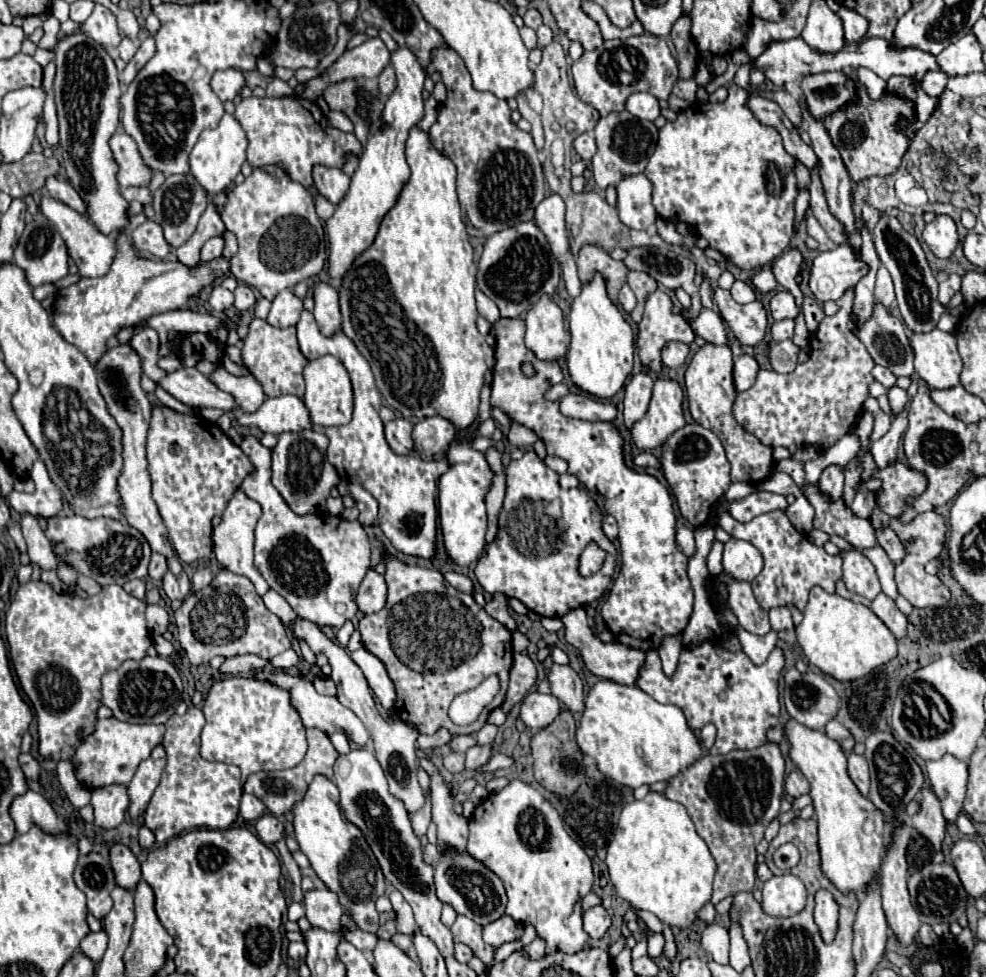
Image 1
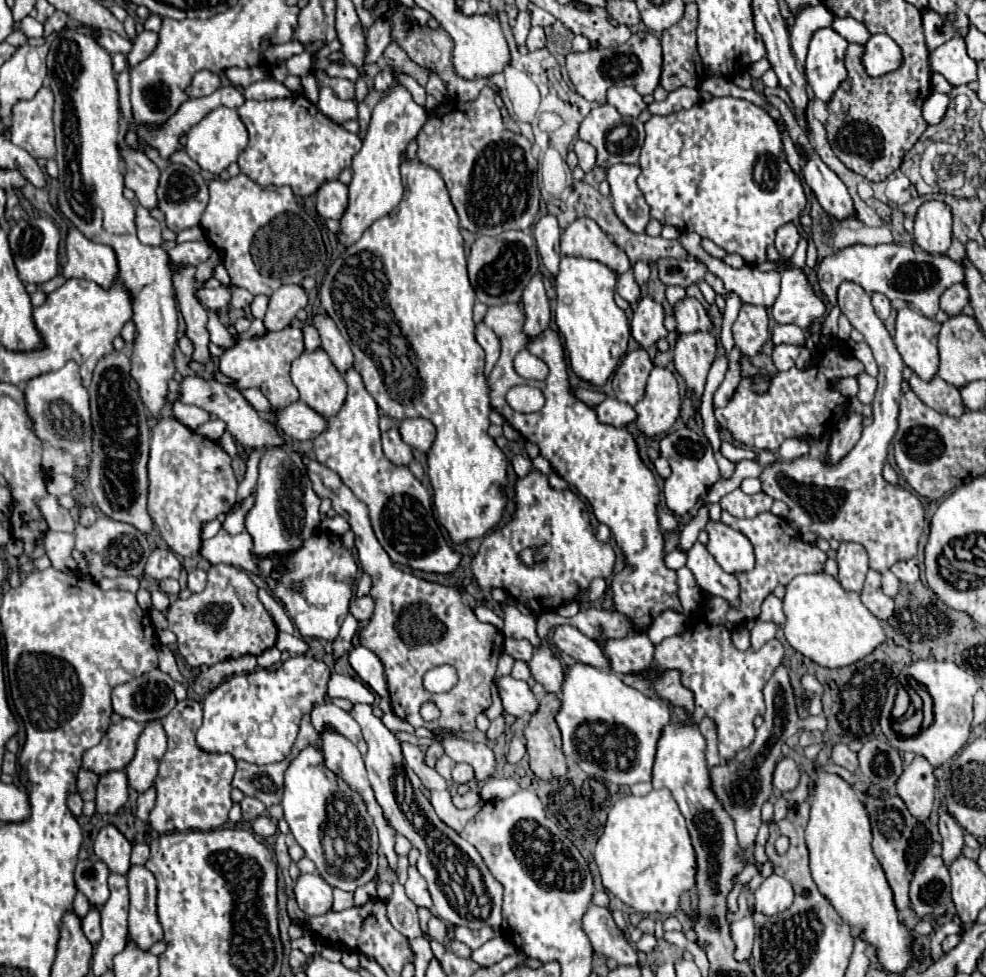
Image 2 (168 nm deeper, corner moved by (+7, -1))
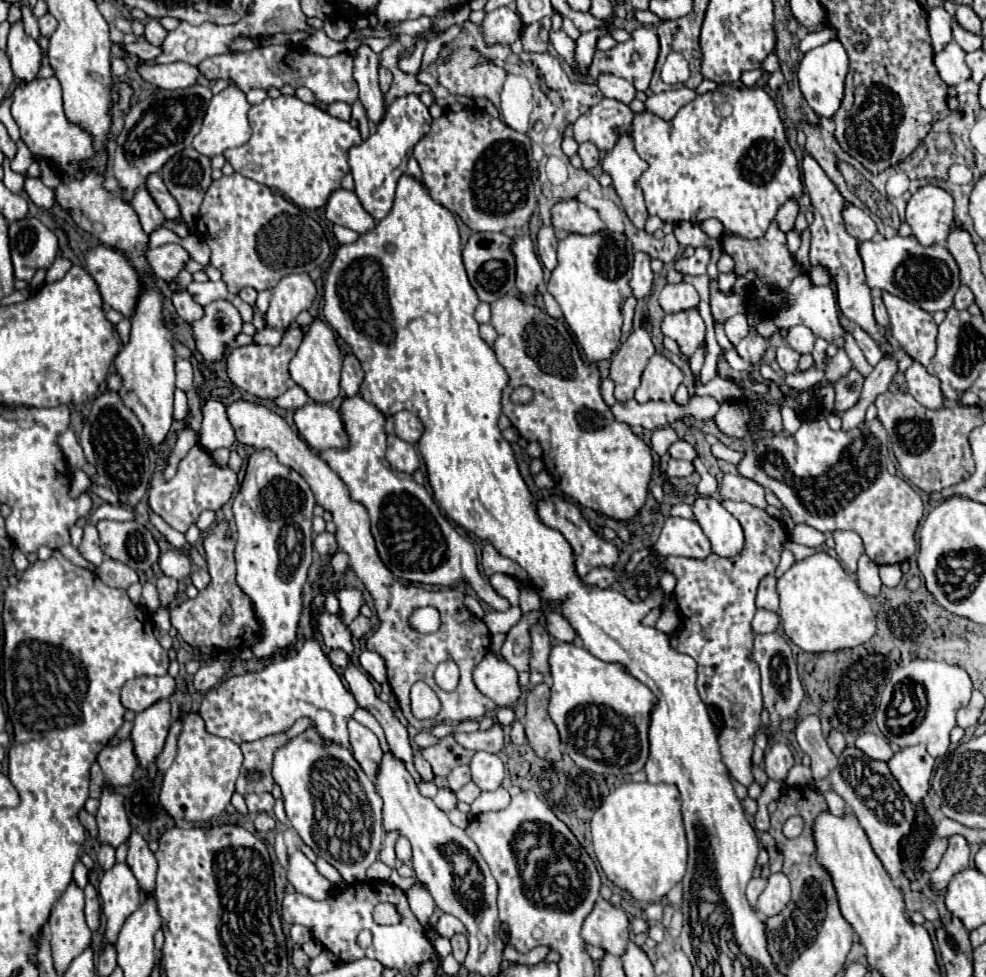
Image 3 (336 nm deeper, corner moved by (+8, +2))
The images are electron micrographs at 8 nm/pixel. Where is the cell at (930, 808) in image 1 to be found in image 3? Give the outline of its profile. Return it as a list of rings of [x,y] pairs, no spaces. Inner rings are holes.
[[[915,745],[901,749],[893,755],[889,761],[889,769],[905,795],[911,799],[913,805],[925,799],[929,787],[931,787],[931,775],[933,775],[935,759],[927,753],[925,745]]]

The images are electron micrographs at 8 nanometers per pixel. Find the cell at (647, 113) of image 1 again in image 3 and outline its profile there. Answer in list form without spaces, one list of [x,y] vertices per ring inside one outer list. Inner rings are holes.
[[[601,75],[599,81],[597,81],[597,87],[601,89],[601,93],[609,99],[617,99],[625,105],[629,105],[633,99],[635,99],[635,87],[623,79],[623,77],[617,77],[617,75]]]

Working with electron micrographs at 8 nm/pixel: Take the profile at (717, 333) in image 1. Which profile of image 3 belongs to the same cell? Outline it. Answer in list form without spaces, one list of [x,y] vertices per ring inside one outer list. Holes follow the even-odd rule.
[[[681,281],[679,285],[665,285],[659,293],[659,305],[665,313],[677,313],[677,311],[689,311],[697,309],[699,295],[693,285]]]

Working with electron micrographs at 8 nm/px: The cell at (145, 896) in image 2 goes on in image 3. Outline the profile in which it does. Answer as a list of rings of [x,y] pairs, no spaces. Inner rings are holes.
[[[131,833],[131,837],[129,837],[127,865],[133,871],[135,879],[139,881],[141,895],[149,897],[153,893],[153,883],[155,883],[155,875],[157,875],[157,861],[155,861],[155,855],[149,851],[147,841],[139,833]]]

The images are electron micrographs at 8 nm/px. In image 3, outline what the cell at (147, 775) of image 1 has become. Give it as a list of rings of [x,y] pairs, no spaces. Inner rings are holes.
[[[159,701],[149,709],[137,713],[133,721],[133,751],[137,755],[139,767],[149,767],[157,755],[163,751],[169,727],[171,727],[171,709],[169,701]]]

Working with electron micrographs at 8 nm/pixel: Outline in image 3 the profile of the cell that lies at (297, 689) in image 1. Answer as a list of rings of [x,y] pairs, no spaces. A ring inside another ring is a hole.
[[[349,719],[349,735],[353,737],[351,745],[353,745],[355,761],[361,765],[361,769],[365,771],[365,775],[369,779],[375,779],[377,763],[383,755],[379,739],[375,737],[373,731],[369,731],[365,725],[357,723],[355,719]]]

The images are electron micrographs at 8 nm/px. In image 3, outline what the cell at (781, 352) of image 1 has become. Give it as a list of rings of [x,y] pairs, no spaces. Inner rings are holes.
[[[781,345],[777,349],[777,363],[785,373],[795,373],[797,371],[797,361],[799,361],[799,353],[793,351],[787,345]]]

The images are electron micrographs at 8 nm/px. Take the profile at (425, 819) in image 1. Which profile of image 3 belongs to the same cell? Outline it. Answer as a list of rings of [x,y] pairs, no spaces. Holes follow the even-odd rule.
[[[399,837],[397,843],[395,843],[395,853],[397,853],[397,859],[403,861],[403,863],[409,863],[411,861],[411,845],[405,837]]]

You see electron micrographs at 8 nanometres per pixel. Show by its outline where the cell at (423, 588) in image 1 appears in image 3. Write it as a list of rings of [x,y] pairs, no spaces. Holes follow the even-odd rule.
[[[245,399],[233,401],[227,407],[227,415],[235,429],[235,437],[239,443],[251,445],[255,449],[271,449],[283,465],[289,465],[291,469],[295,469],[309,483],[309,487],[315,495],[315,501],[333,513],[333,523],[337,525],[335,535],[337,535],[339,549],[349,555],[349,567],[365,583],[367,591],[371,593],[371,597],[375,601],[375,611],[379,617],[377,631],[371,637],[367,637],[367,649],[377,651],[387,661],[389,685],[391,685],[391,689],[397,697],[397,703],[399,703],[403,715],[407,717],[407,721],[419,731],[425,731],[425,729],[429,731],[437,723],[445,723],[445,721],[461,723],[461,721],[469,721],[469,719],[481,719],[483,715],[495,711],[497,705],[489,697],[481,695],[481,691],[477,691],[477,685],[473,683],[473,667],[477,667],[477,663],[481,663],[481,659],[489,653],[491,633],[489,633],[487,625],[483,623],[483,619],[479,625],[477,623],[479,617],[475,617],[465,607],[465,603],[463,603],[465,595],[457,589],[429,591],[423,585],[401,583],[385,567],[385,563],[381,563],[381,557],[377,555],[377,547],[375,547],[373,535],[369,531],[369,513],[365,511],[365,507],[361,507],[361,503],[353,503],[353,499],[349,499],[349,489],[345,487],[345,483],[341,483],[341,479],[329,467],[329,463],[325,463],[317,453],[313,453],[309,449],[309,445],[285,423],[283,417],[279,417],[277,413],[269,411],[267,407],[263,407],[259,403],[251,403]],[[421,607],[435,607],[441,613],[441,627],[437,633],[419,635],[411,627],[411,623],[409,623],[411,611],[421,609]],[[479,631],[481,631],[481,635],[479,635]],[[445,659],[455,661],[461,671],[459,687],[451,693],[439,689],[433,681],[435,667]],[[417,681],[425,681],[437,693],[437,697],[441,701],[441,711],[433,719],[419,721],[411,713],[409,689]]]

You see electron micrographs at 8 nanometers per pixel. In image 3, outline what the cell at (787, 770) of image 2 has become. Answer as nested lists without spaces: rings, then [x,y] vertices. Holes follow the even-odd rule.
[[[771,743],[771,747],[765,753],[765,771],[769,779],[773,781],[785,781],[789,769],[795,765],[793,753],[783,743]]]

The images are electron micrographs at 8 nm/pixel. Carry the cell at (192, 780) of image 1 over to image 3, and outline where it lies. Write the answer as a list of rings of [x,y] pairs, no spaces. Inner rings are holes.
[[[181,711],[181,735],[177,735],[177,757],[167,769],[159,793],[159,803],[175,821],[209,821],[219,817],[231,801],[243,755],[239,745],[205,731],[205,723],[195,711]]]

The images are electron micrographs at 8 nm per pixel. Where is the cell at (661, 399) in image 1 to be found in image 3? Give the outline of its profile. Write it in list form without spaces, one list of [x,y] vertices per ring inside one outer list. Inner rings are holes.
[[[653,355],[643,371],[641,385],[635,391],[637,403],[647,401],[669,401],[683,381],[683,373],[667,357]]]

